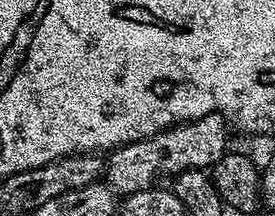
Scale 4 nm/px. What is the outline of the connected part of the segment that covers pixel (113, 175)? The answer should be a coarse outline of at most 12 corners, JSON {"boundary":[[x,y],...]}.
{"boundary":[[207,115],[115,148],[103,178],[119,196],[159,175],[211,168],[230,127]]}

